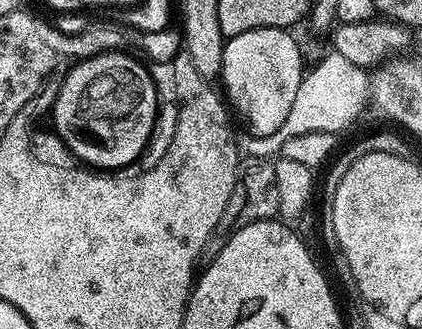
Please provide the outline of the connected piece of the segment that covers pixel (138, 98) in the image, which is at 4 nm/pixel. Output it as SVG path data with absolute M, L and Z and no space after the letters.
M111 51L105 54L80 59L77 63L74 63L70 71L68 71L66 78L62 82L60 92L58 93L58 96L56 96L56 100L53 103L51 117L53 116L54 125L52 124L52 127L54 133L56 133L62 140L63 145L69 147L71 154L78 158L80 163L83 163L88 167L98 170L121 170L128 167L125 165L131 163L132 161L134 163L141 156L141 154L145 152L147 143L156 129L159 101L157 102L157 88L155 86L155 82L148 70L131 57L133 56L123 52Z

